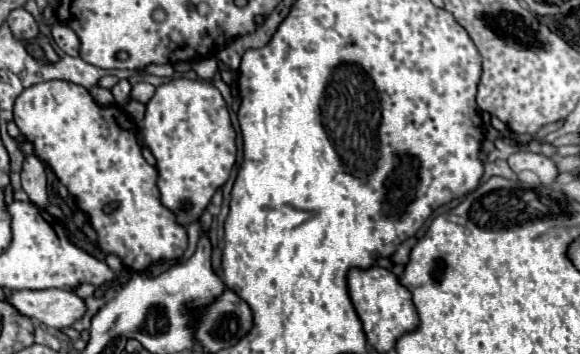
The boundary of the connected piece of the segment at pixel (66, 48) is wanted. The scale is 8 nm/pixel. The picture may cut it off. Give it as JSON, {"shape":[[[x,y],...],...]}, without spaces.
{"shape":[[[54,23],[54,25],[52,25],[52,37],[54,37],[56,45],[58,45],[64,53],[68,53],[68,55],[72,55],[72,57],[78,57],[78,55],[80,55],[80,51],[78,51],[78,47],[80,47],[78,35],[76,35],[68,25]]]}

